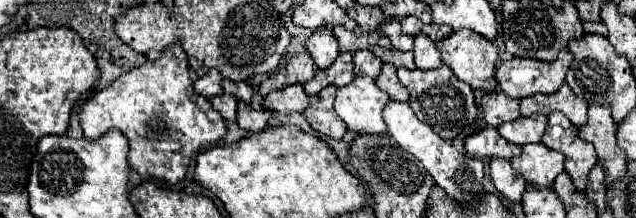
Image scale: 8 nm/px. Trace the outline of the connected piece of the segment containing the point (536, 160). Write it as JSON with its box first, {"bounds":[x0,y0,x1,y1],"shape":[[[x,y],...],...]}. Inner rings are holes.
{"bounds":[512,144,564,188],"shape":[[[528,144],[522,154],[512,160],[512,168],[536,188],[552,188],[556,176],[564,172],[564,154],[544,144]]]}

